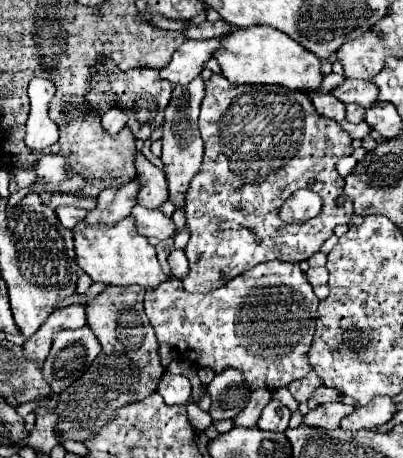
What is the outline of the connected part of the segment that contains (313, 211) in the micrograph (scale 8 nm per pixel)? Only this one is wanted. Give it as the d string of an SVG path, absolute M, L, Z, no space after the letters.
M296 190L294 196L290 196L282 204L280 218L288 224L298 224L318 216L320 210L322 210L322 200L318 194L314 194L312 190Z

